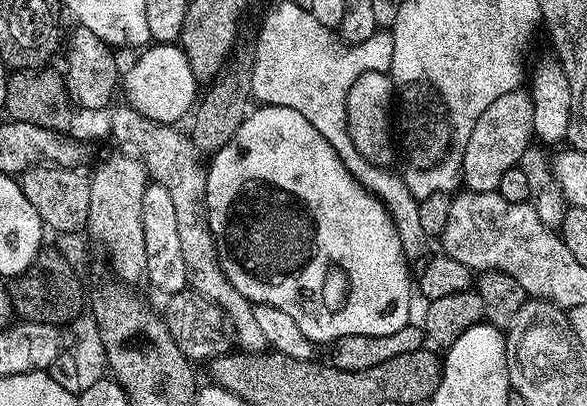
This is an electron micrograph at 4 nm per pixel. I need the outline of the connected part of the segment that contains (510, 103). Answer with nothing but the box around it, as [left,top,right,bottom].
[461,90,533,192]

